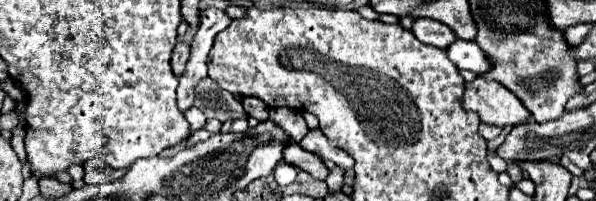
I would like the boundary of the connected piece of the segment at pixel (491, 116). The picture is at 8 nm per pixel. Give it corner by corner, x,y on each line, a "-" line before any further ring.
476,77
474,81
464,83
462,95
464,111
476,111
482,123
488,125
520,125
520,121
534,121
522,101
496,81

